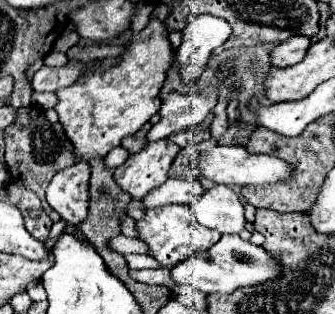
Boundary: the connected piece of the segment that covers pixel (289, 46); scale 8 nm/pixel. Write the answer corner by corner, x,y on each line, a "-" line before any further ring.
297,35
295,39
287,39
279,45
273,47
273,51
269,53
271,57
271,67
289,67
299,63
305,57
305,51
309,49
309,39
303,35

